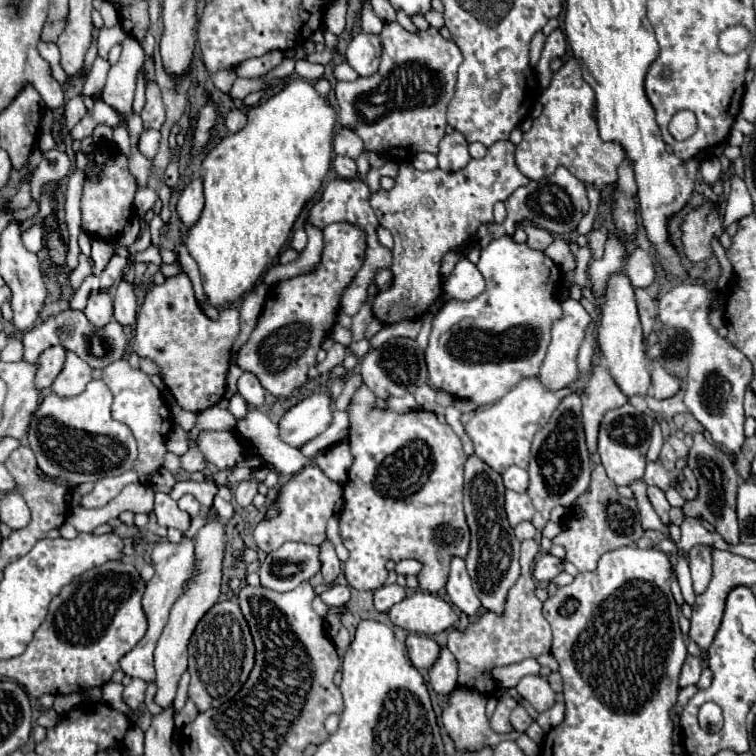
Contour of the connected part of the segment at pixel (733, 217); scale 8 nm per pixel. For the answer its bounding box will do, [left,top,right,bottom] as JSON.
[722,175,754,231]

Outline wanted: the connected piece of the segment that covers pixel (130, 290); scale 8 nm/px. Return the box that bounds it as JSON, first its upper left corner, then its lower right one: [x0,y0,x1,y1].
[114,281,136,325]

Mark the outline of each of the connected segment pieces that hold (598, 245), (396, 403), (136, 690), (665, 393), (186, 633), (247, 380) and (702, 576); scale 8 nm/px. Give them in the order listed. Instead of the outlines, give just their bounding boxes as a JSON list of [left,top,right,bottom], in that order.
[[588,229,606,259],[386,395,416,413],[122,679,148,709],[650,359,682,399],[154,513,226,709],[238,373,266,407],[688,545,712,595]]

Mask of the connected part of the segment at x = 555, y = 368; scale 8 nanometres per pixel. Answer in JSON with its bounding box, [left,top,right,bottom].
[540,299,590,391]

